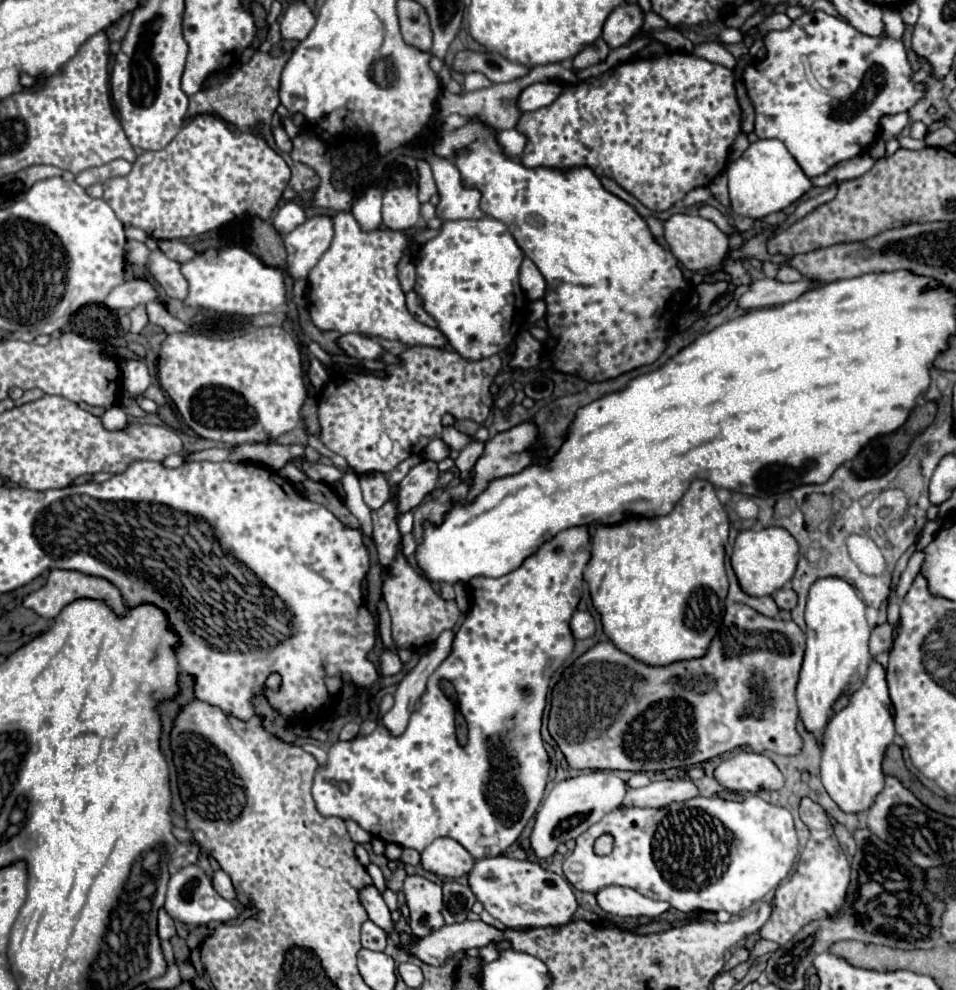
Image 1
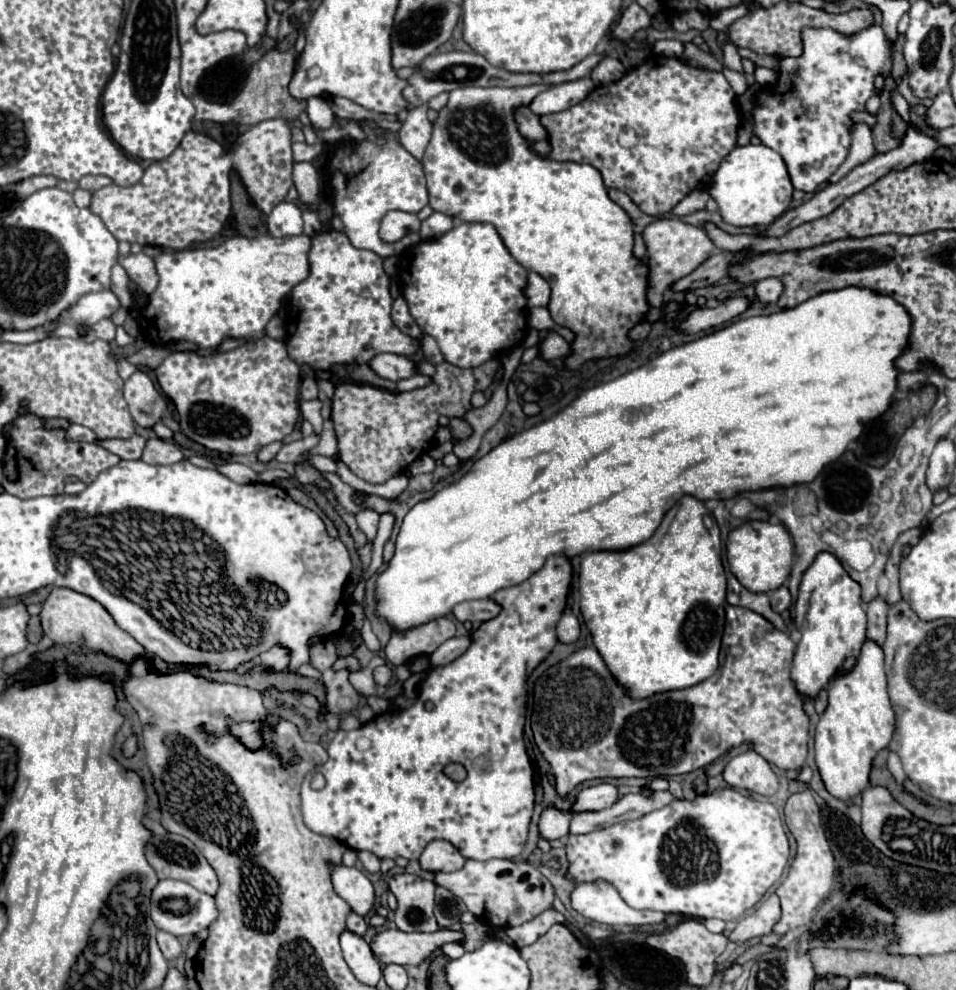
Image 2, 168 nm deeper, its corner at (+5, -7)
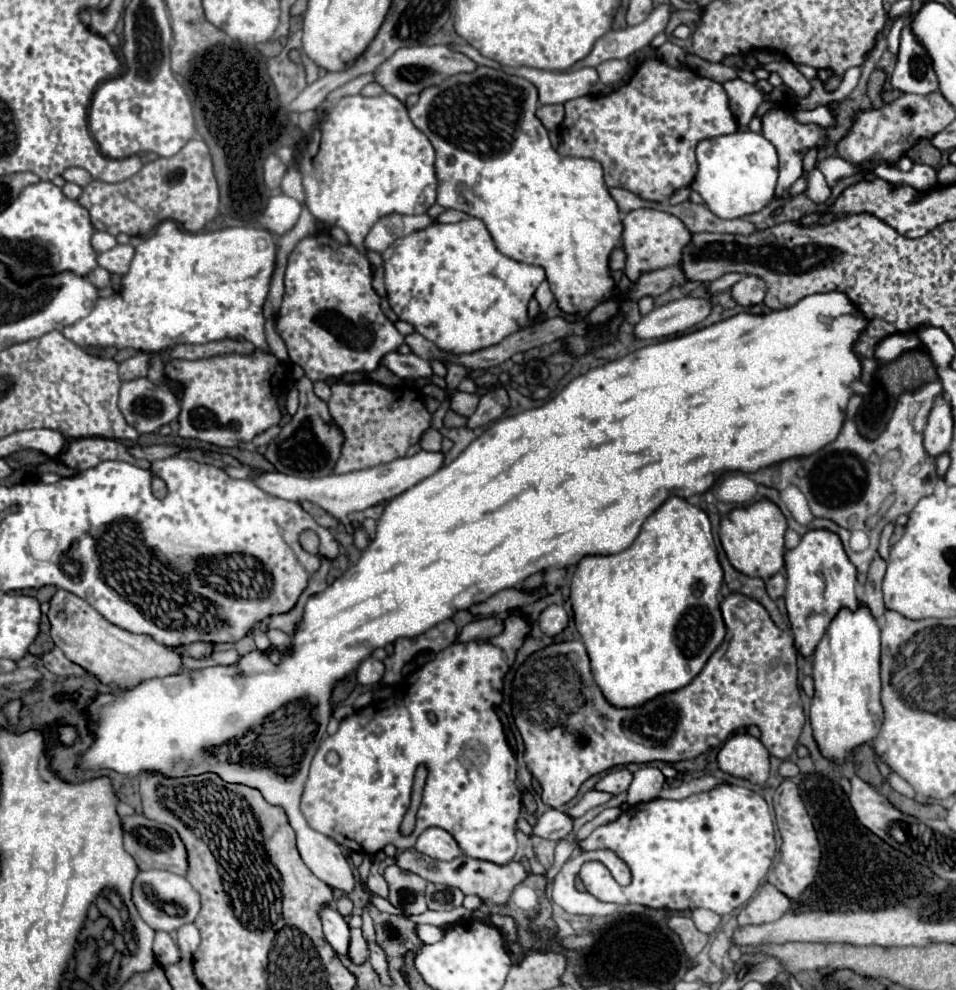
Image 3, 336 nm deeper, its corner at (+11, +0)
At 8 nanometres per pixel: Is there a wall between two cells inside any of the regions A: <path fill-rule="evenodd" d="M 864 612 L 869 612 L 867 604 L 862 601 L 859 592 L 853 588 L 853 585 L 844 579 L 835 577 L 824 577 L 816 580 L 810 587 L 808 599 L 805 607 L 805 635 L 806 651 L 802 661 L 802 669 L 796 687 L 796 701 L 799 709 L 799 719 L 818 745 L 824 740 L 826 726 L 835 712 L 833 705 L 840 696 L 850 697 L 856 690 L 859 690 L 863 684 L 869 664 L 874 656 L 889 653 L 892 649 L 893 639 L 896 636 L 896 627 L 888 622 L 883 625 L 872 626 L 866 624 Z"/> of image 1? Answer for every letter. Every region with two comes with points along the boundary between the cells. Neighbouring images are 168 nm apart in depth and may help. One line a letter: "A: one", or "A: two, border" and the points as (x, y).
A: two, border (872, 626), (868, 638), (868, 650), (873, 656)

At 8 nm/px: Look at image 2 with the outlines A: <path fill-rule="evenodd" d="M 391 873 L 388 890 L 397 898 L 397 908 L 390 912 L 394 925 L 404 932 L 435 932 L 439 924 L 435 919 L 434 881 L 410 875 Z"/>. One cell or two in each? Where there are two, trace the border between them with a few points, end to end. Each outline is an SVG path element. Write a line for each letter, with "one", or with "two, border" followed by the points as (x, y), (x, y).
A: one

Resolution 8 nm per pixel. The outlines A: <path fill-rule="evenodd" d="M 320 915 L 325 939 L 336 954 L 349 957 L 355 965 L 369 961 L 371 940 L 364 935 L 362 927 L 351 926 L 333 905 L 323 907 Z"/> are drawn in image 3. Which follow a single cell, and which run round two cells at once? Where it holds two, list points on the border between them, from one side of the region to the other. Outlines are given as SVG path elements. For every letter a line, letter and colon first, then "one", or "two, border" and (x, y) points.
A: two, border (351, 926), (349, 929), (348, 956)

